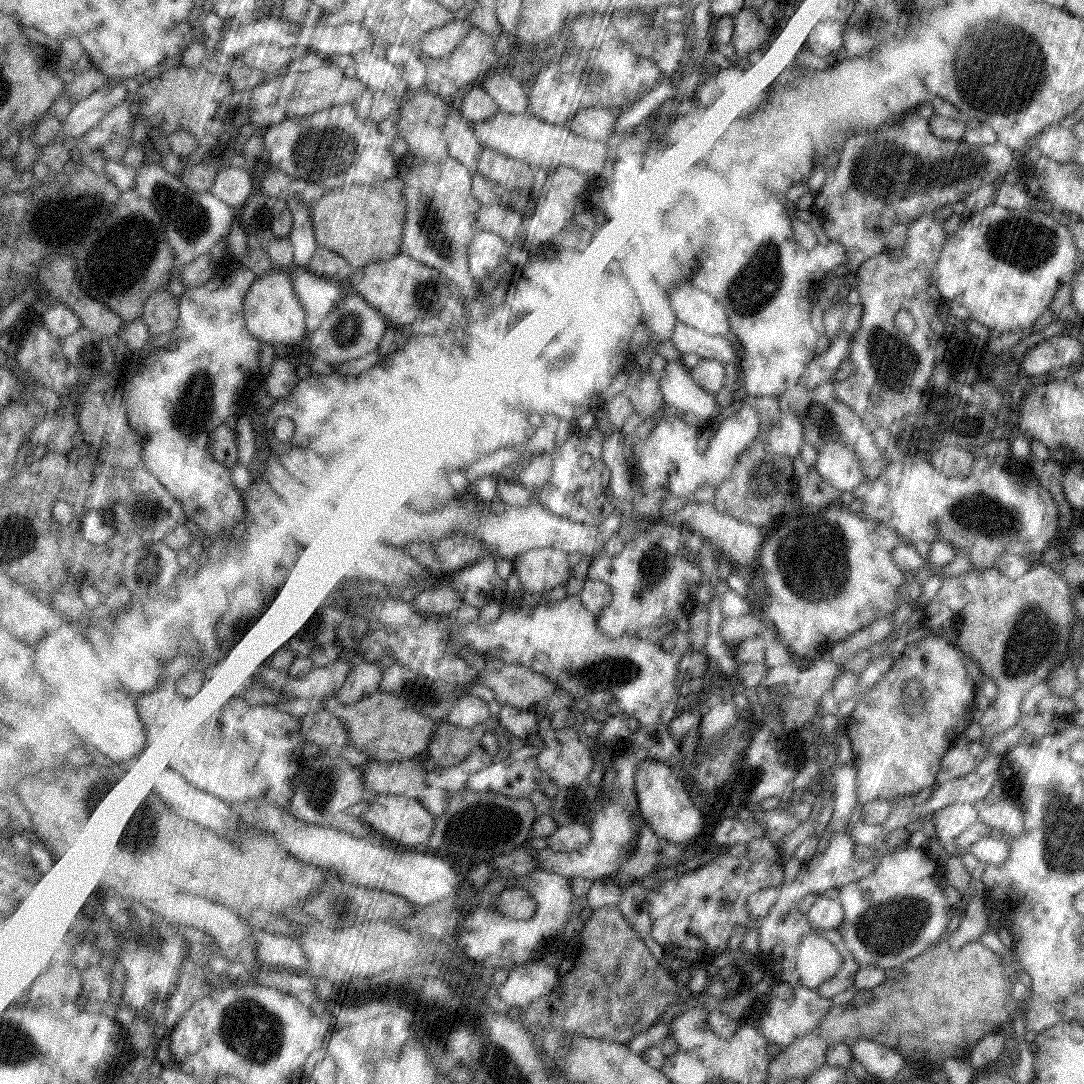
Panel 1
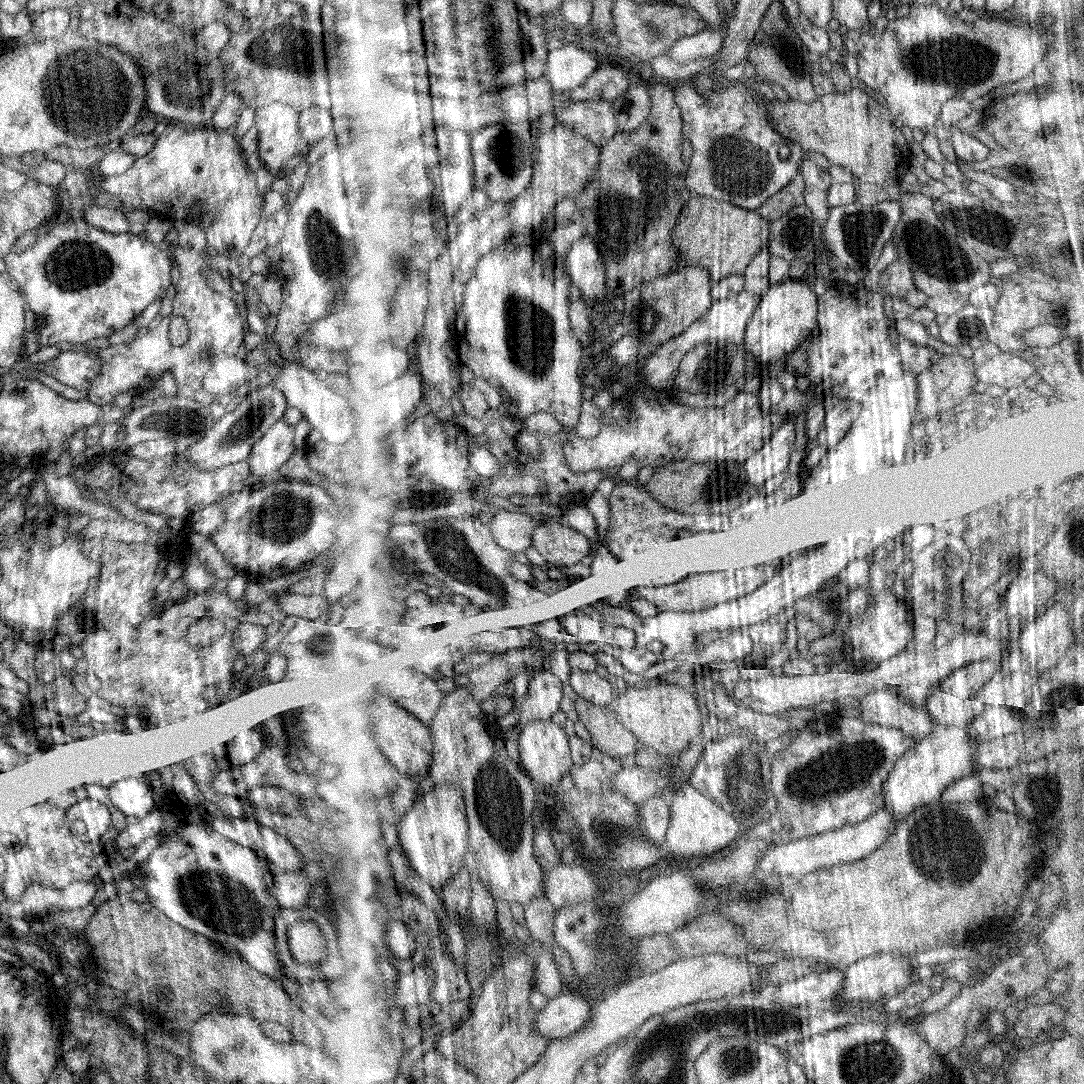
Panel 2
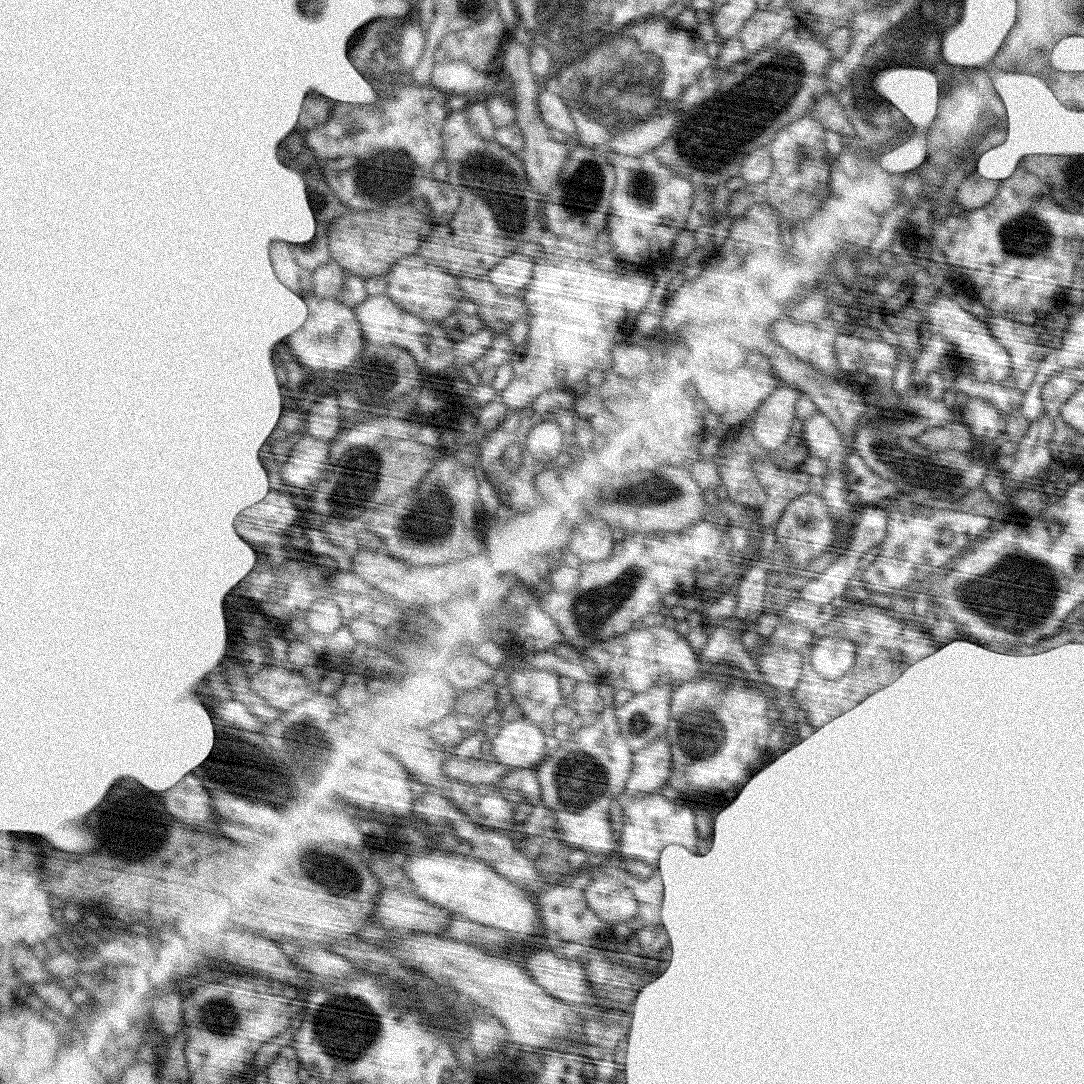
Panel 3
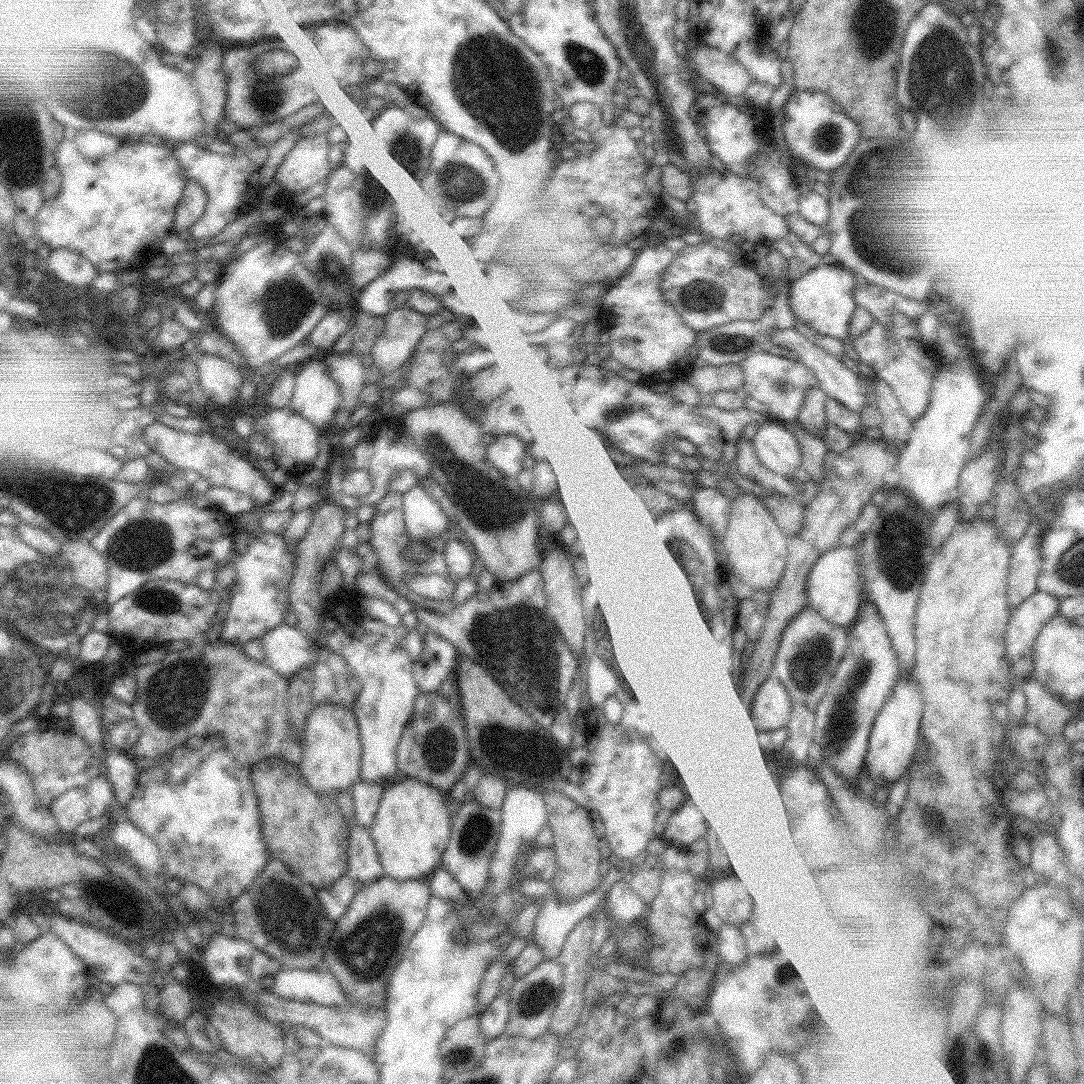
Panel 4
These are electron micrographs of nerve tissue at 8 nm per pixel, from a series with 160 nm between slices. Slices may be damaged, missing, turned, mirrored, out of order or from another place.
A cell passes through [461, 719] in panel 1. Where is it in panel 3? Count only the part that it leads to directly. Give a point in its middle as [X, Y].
[466, 673]

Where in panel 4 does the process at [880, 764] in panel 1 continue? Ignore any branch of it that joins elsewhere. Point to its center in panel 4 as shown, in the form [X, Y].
[605, 182]

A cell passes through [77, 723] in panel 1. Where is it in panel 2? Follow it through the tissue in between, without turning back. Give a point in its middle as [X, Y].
[920, 775]

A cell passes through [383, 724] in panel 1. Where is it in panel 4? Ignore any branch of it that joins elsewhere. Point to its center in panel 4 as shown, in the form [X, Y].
[755, 546]

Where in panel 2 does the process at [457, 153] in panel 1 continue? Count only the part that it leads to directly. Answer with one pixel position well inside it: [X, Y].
[629, 110]

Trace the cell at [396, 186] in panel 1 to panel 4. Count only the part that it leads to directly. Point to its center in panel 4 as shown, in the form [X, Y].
[308, 834]

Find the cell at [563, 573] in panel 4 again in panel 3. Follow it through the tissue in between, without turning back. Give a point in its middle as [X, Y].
[417, 586]

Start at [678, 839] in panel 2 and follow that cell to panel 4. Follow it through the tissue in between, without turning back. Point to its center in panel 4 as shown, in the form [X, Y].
[833, 586]

